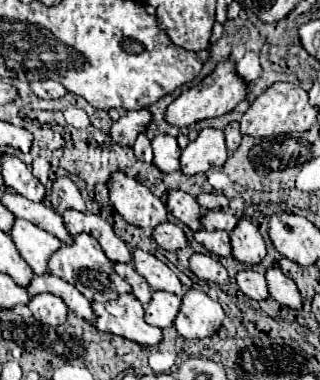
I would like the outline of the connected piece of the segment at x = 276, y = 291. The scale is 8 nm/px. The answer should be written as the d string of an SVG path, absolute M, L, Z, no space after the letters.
M268 269L266 271L266 281L268 281L268 289L270 289L270 297L274 297L280 305L286 305L294 311L302 309L302 295L296 287L296 283L286 277L280 269Z

